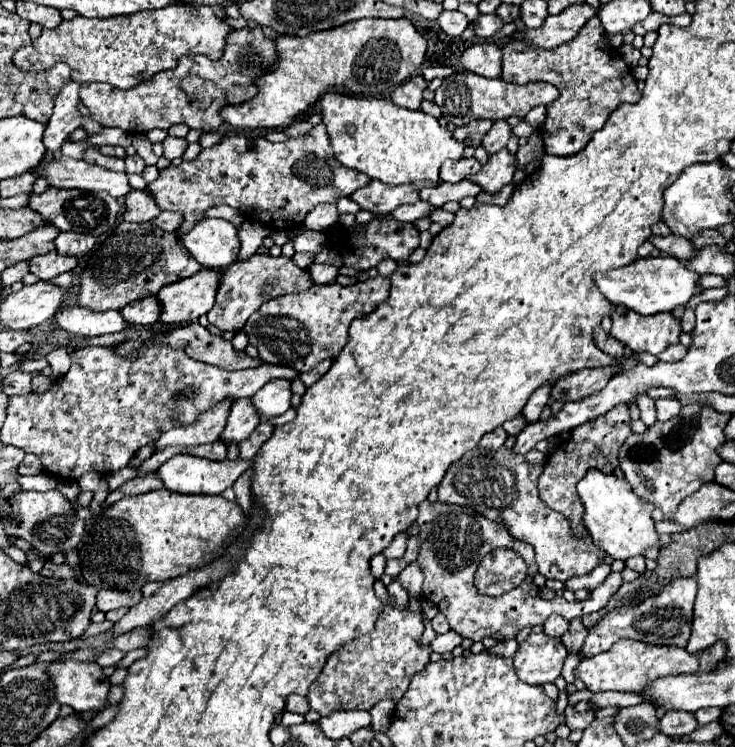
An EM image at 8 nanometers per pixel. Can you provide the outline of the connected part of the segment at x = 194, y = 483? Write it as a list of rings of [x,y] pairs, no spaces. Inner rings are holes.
[[[174,455],[172,459],[168,459],[160,469],[158,475],[164,481],[164,487],[168,491],[176,491],[176,493],[192,493],[192,495],[220,495],[222,491],[226,491],[228,487],[234,485],[234,481],[250,469],[250,461],[244,459],[236,459],[236,461],[208,461],[202,457],[194,457],[194,455]]]

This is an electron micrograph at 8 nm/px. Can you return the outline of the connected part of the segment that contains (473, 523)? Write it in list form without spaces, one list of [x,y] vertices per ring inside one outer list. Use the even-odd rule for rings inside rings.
[[[428,499],[420,505],[420,515],[416,523],[420,527],[418,565],[420,565],[420,571],[424,573],[422,599],[432,601],[438,607],[438,611],[446,615],[452,631],[472,641],[482,641],[484,637],[494,637],[496,641],[514,639],[520,629],[542,625],[552,613],[564,615],[568,621],[582,617],[586,613],[594,613],[602,609],[608,603],[610,595],[622,585],[622,573],[612,571],[604,579],[604,583],[592,589],[590,597],[584,601],[568,602],[561,596],[556,596],[552,600],[540,599],[538,589],[532,583],[532,577],[538,573],[538,567],[534,563],[534,551],[528,543],[512,539],[512,535],[504,525],[474,513],[472,509],[466,509],[460,505],[446,505],[440,501],[430,503]],[[502,547],[520,553],[520,557],[528,565],[528,575],[522,581],[522,585],[518,585],[516,589],[500,597],[482,595],[474,585],[474,573],[480,561],[484,559],[484,555]]]

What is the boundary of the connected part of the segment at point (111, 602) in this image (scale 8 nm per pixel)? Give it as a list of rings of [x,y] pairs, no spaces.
[[[102,589],[98,593],[96,607],[106,613],[106,611],[118,609],[118,607],[132,607],[140,599],[142,599],[140,591],[110,591],[110,589]]]

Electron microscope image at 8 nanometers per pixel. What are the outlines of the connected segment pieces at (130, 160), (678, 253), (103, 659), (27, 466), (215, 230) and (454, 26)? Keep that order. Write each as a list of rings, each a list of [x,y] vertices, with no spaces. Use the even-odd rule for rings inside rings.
[[[132,155],[132,157],[126,157],[126,173],[142,173],[146,167],[144,159],[140,155]]]
[[[650,235],[648,241],[650,241],[656,249],[660,249],[660,251],[664,251],[664,253],[668,253],[668,255],[674,255],[674,257],[678,257],[678,259],[684,259],[684,261],[696,255],[696,249],[694,249],[692,243],[690,243],[688,239],[684,239],[684,237],[676,237],[676,235],[654,237],[654,235]]]
[[[106,649],[100,655],[100,659],[96,659],[96,663],[100,663],[102,667],[110,667],[110,665],[116,665],[122,657],[124,657],[124,653],[120,653],[118,649]]]
[[[26,455],[24,461],[18,465],[20,475],[38,475],[40,471],[44,471],[44,469],[40,465],[40,459],[34,457],[34,455]]]
[[[202,219],[188,233],[180,235],[180,243],[190,251],[190,255],[202,265],[210,269],[222,269],[236,261],[240,251],[240,241],[236,235],[236,227],[224,219]]]
[[[444,11],[438,17],[438,25],[440,29],[450,35],[450,37],[458,37],[466,27],[468,27],[468,19],[460,13],[460,11]]]

